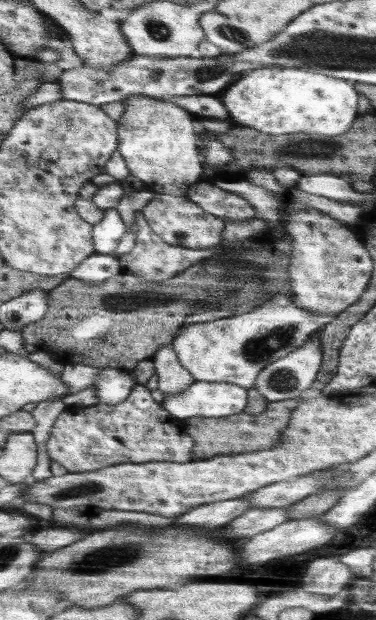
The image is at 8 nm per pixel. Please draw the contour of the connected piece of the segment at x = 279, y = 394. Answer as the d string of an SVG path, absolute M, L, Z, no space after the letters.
M321 330L312 333L300 347L286 355L284 358L275 360L262 368L254 380L254 390L258 390L269 402L280 400L298 399L305 390L310 390L312 383L316 380L320 367L322 366L323 354L322 343L320 343Z

